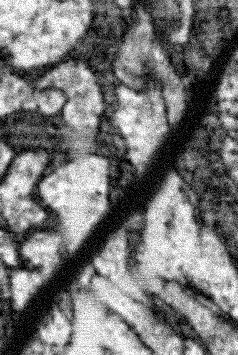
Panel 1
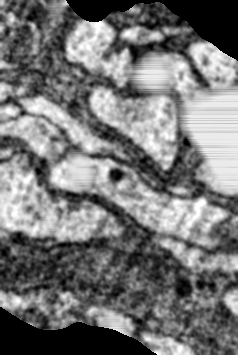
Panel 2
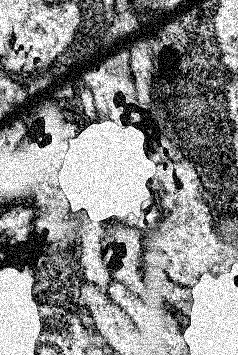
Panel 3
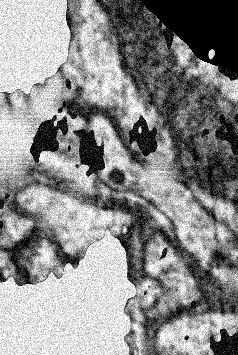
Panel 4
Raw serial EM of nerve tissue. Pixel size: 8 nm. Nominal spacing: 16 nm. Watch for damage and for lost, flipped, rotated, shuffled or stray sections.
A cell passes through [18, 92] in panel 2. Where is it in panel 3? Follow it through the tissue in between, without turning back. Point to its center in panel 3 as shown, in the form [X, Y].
[110, 321]

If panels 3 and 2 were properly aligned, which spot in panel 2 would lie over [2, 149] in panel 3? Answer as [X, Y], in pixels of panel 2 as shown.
[187, 90]

